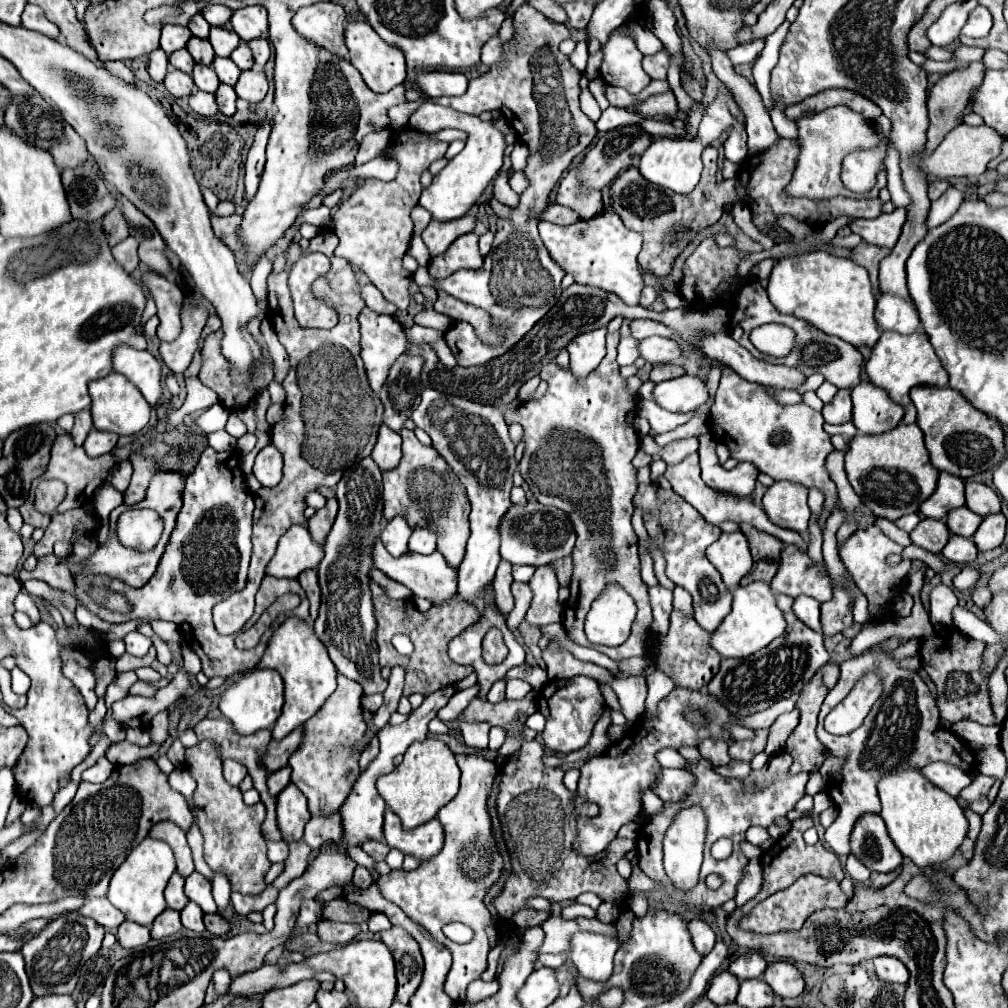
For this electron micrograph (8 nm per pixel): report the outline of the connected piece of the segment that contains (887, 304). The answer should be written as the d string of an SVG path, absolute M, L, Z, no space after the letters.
M882 294L878 298L874 318L882 330L894 330L900 334L912 334L920 326L916 306L892 294Z

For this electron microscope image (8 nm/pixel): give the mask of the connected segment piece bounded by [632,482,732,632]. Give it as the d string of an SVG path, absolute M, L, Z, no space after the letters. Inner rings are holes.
M654 482L640 484L632 502L636 508L642 508L644 526L666 560L666 576L674 584L678 584L690 592L690 596L694 598L696 622L704 630L714 632L718 628L718 624L724 620L724 616L730 612L730 606L732 606L732 592L724 586L720 572L706 558L706 548L714 540L720 538L722 530L712 528L712 524L708 524L696 512L696 508L692 508L672 488L664 490L662 486L658 486Z

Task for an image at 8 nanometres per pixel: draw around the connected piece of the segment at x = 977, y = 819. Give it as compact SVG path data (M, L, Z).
M966 810L966 818L970 822L970 830L968 830L968 838L970 840L976 840L978 834L980 834L980 828L982 828L982 816L976 814L976 812L970 812Z

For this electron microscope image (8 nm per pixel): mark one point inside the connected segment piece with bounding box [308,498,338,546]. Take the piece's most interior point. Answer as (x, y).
(319, 525)

